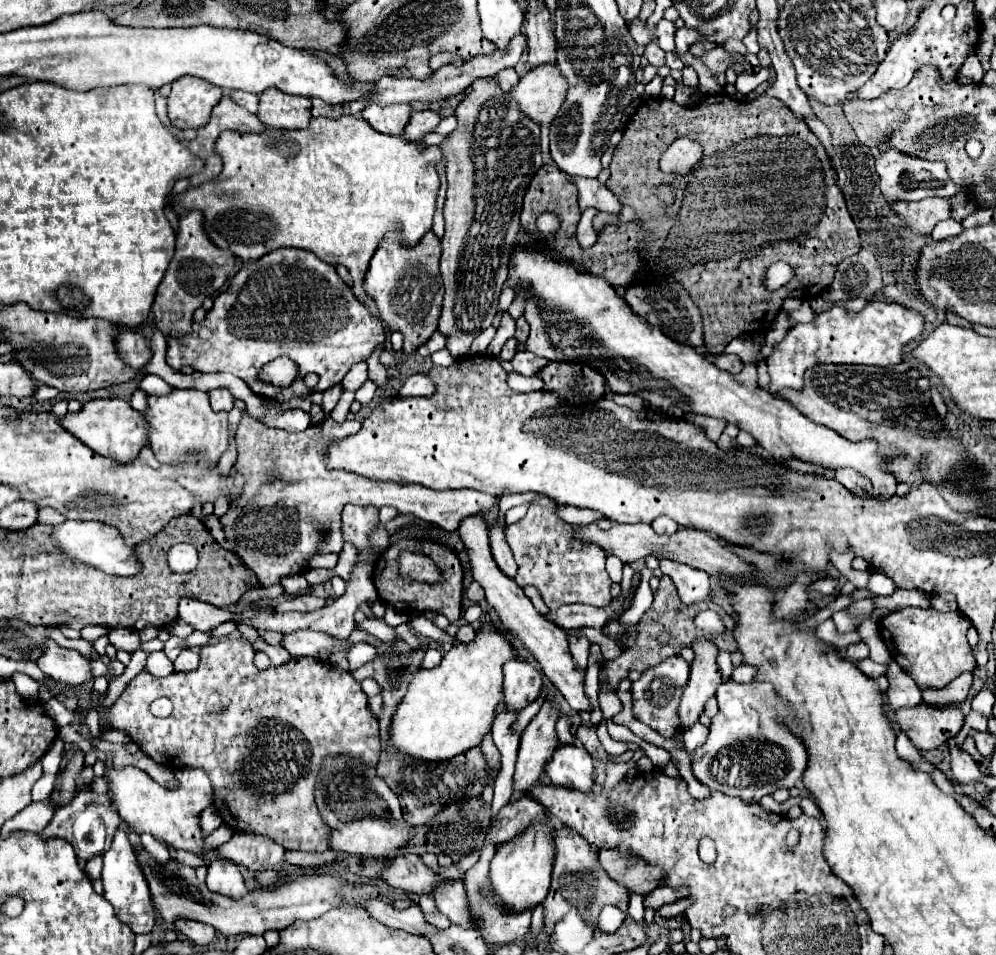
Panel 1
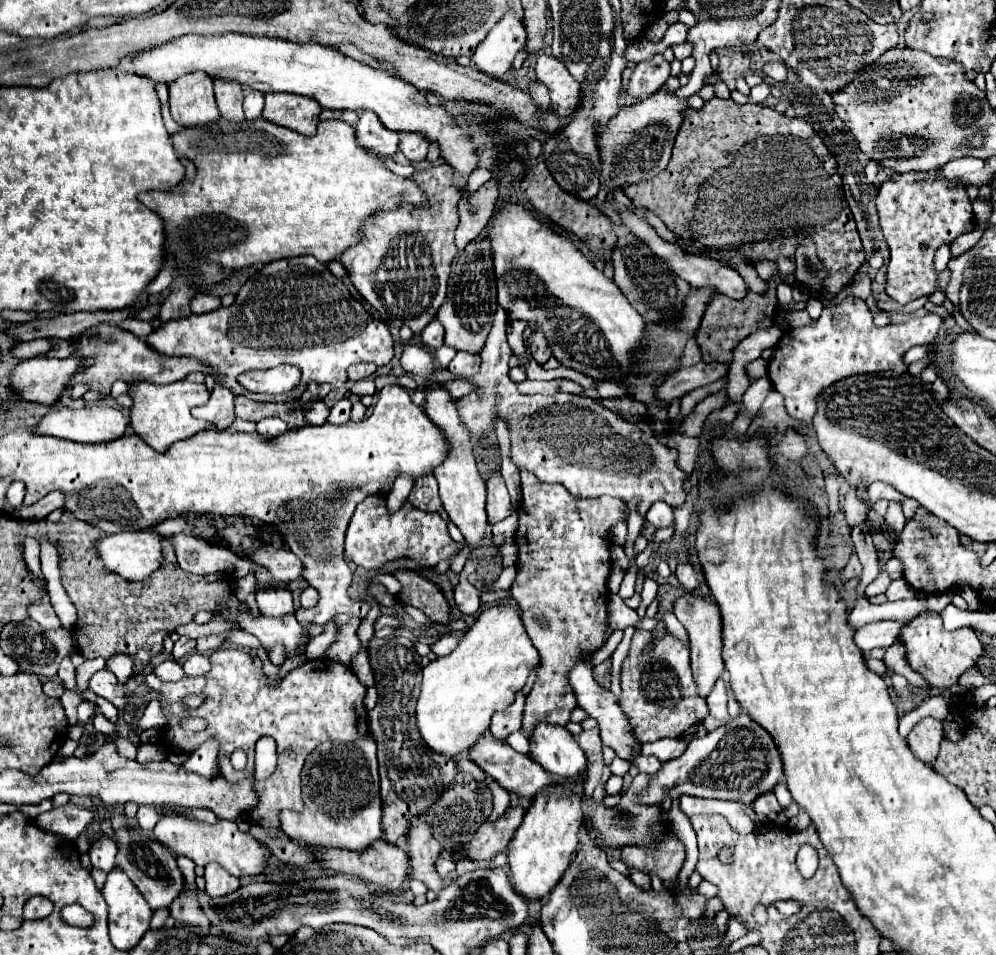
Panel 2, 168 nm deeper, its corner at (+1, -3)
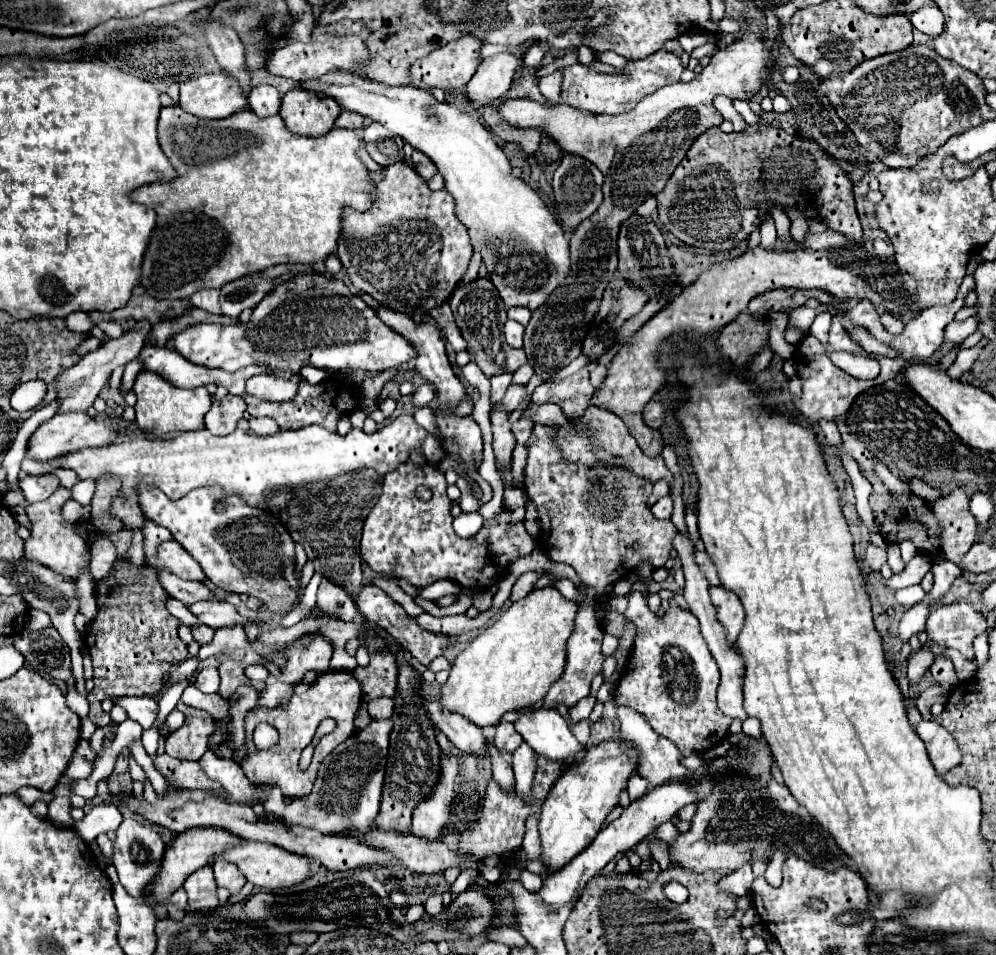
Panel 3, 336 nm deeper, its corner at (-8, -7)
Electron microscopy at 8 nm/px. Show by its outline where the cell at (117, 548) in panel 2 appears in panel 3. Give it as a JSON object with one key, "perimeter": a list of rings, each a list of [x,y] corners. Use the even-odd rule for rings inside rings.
{"perimeter":[[[174,540],[160,544],[158,548],[158,556],[160,560],[166,564],[166,568],[170,572],[174,572],[176,576],[184,578],[184,580],[206,580],[204,570],[200,568],[200,564]]]}

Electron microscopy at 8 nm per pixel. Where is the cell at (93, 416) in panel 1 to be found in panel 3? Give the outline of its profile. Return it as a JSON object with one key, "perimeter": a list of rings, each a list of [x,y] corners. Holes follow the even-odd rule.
{"perimeter":[[[72,412],[72,414],[56,414],[54,418],[42,422],[36,432],[28,440],[28,450],[34,460],[38,462],[50,462],[60,456],[78,452],[82,448],[96,448],[96,446],[108,446],[116,440],[114,422],[110,418],[90,418],[84,412]]]}

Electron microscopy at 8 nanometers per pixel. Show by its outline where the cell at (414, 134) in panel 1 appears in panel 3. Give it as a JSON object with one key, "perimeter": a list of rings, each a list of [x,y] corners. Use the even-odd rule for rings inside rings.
{"perimeter":[[[414,150],[414,154],[412,154],[412,162],[414,162],[414,170],[418,172],[418,176],[426,182],[438,172],[436,166],[432,164],[432,160],[428,156],[424,156],[422,152],[418,152],[418,150]]]}

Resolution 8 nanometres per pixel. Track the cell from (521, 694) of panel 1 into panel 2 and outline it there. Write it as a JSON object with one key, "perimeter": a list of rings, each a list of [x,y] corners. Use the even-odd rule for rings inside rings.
{"perimeter":[[[517,690],[515,702],[505,710],[493,716],[491,720],[491,734],[497,740],[505,740],[511,732],[521,730],[521,718],[523,718],[523,708],[525,708],[525,694],[523,690]]]}

